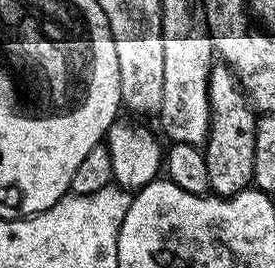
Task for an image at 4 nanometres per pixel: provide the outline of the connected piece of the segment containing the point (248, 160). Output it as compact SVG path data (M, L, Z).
M214 63L209 72L209 137L203 145L212 195L234 196L253 184L257 121L255 109L237 83L236 74L225 64Z

